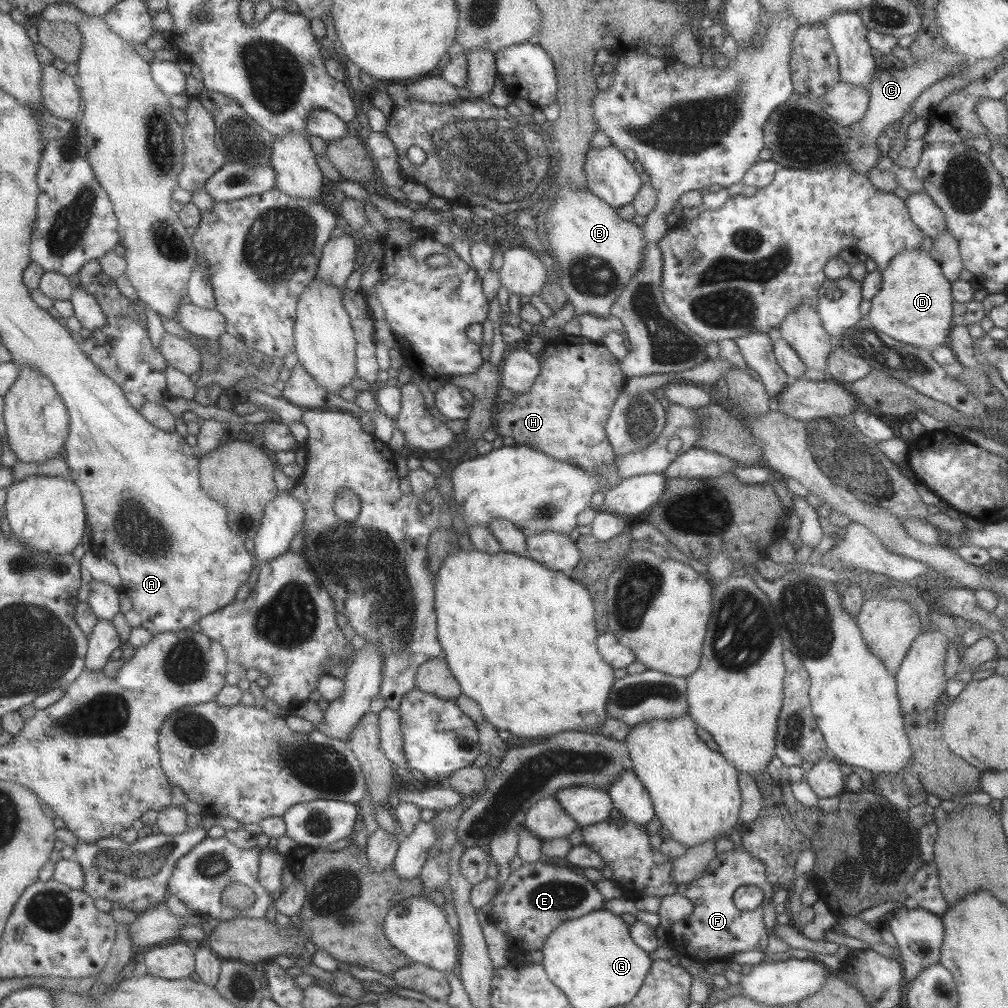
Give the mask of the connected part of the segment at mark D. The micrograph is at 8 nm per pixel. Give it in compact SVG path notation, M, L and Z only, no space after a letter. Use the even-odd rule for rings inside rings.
M920 248L904 250L893 257L881 270L882 283L879 292L871 298L871 308L866 317L874 332L881 332L899 343L927 350L948 343L953 326L951 321L953 298L950 282L942 275L940 266L930 253Z

